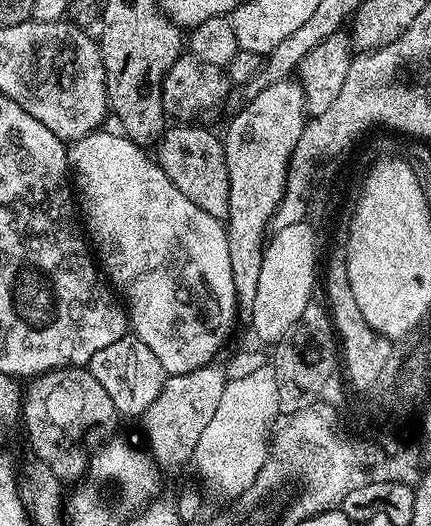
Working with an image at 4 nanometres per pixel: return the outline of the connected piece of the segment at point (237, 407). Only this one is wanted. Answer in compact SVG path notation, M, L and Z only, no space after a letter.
M272 363L244 378L226 381L222 400L210 424L202 431L193 459L202 476L217 491L238 498L253 484L269 452L271 424L280 412L278 379Z

